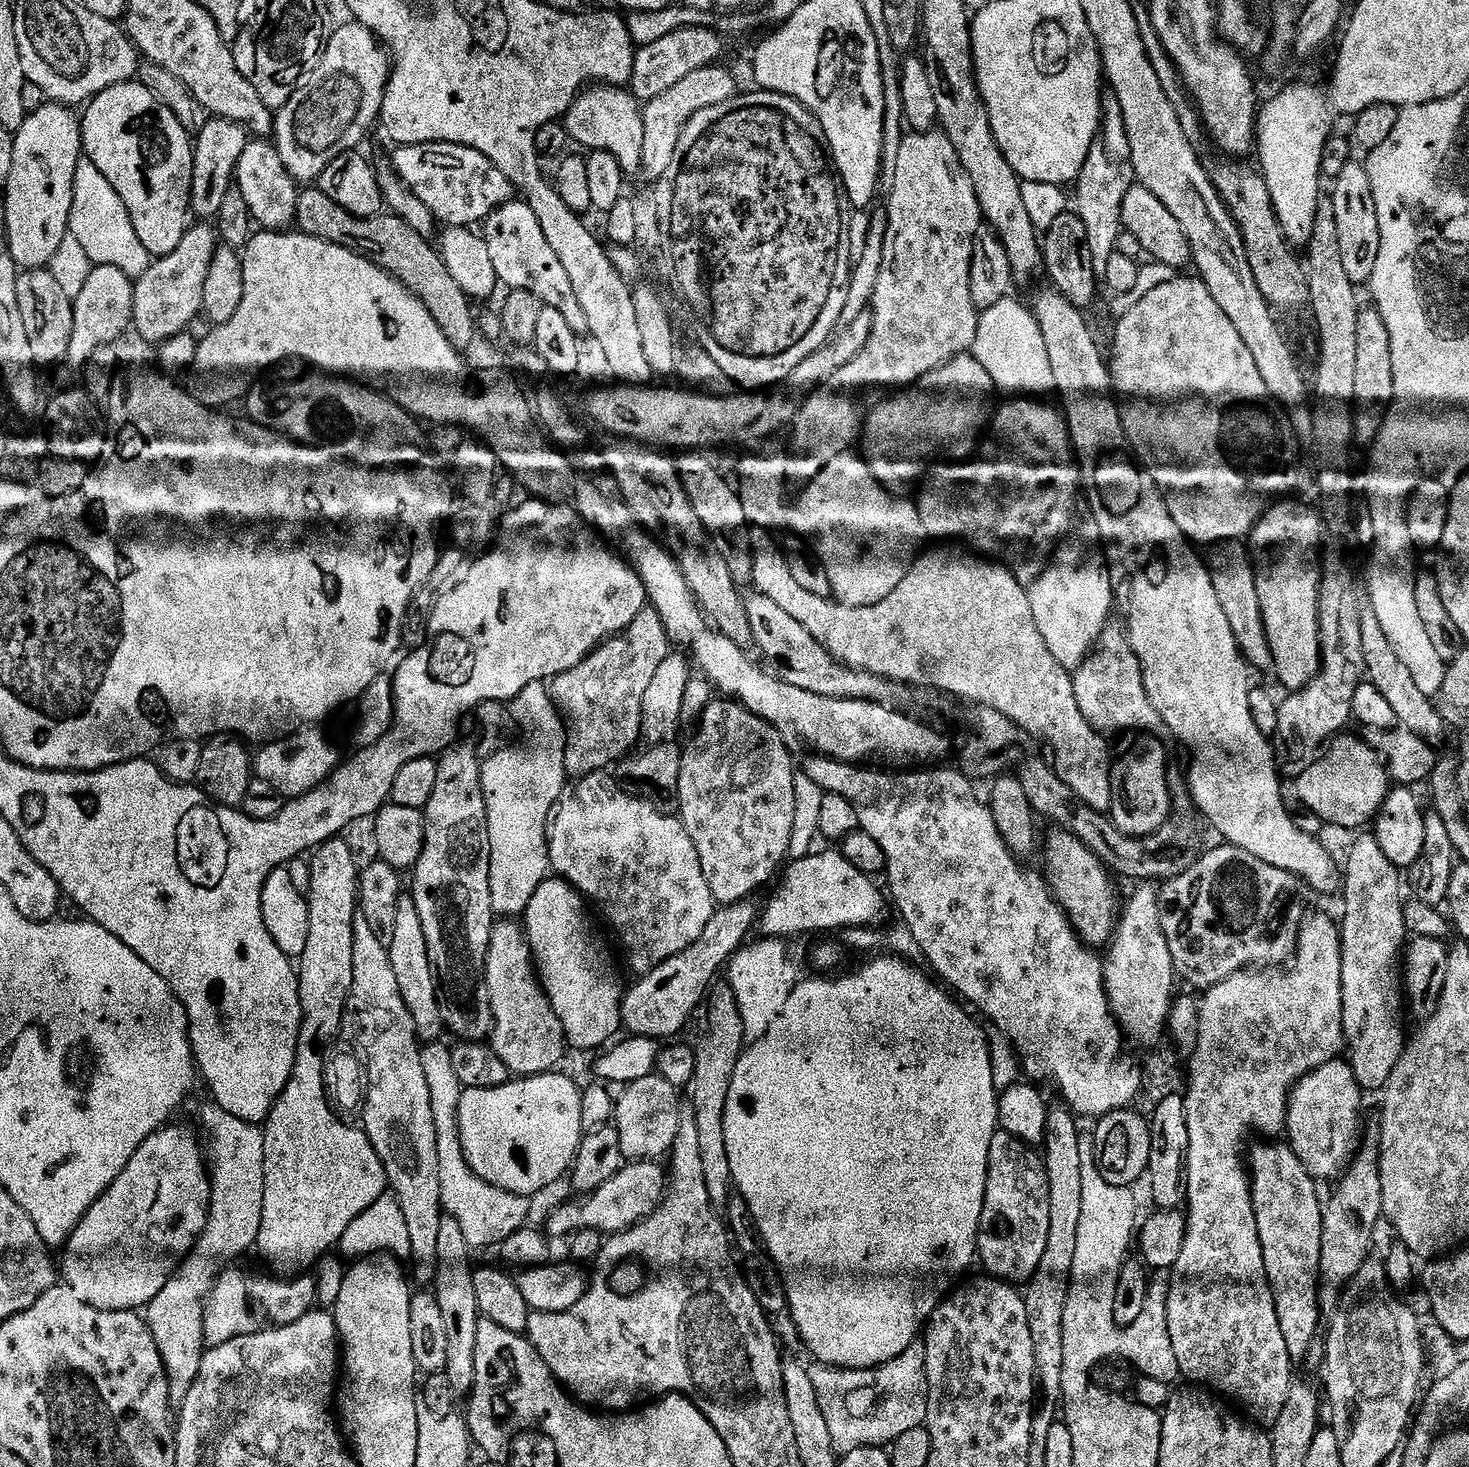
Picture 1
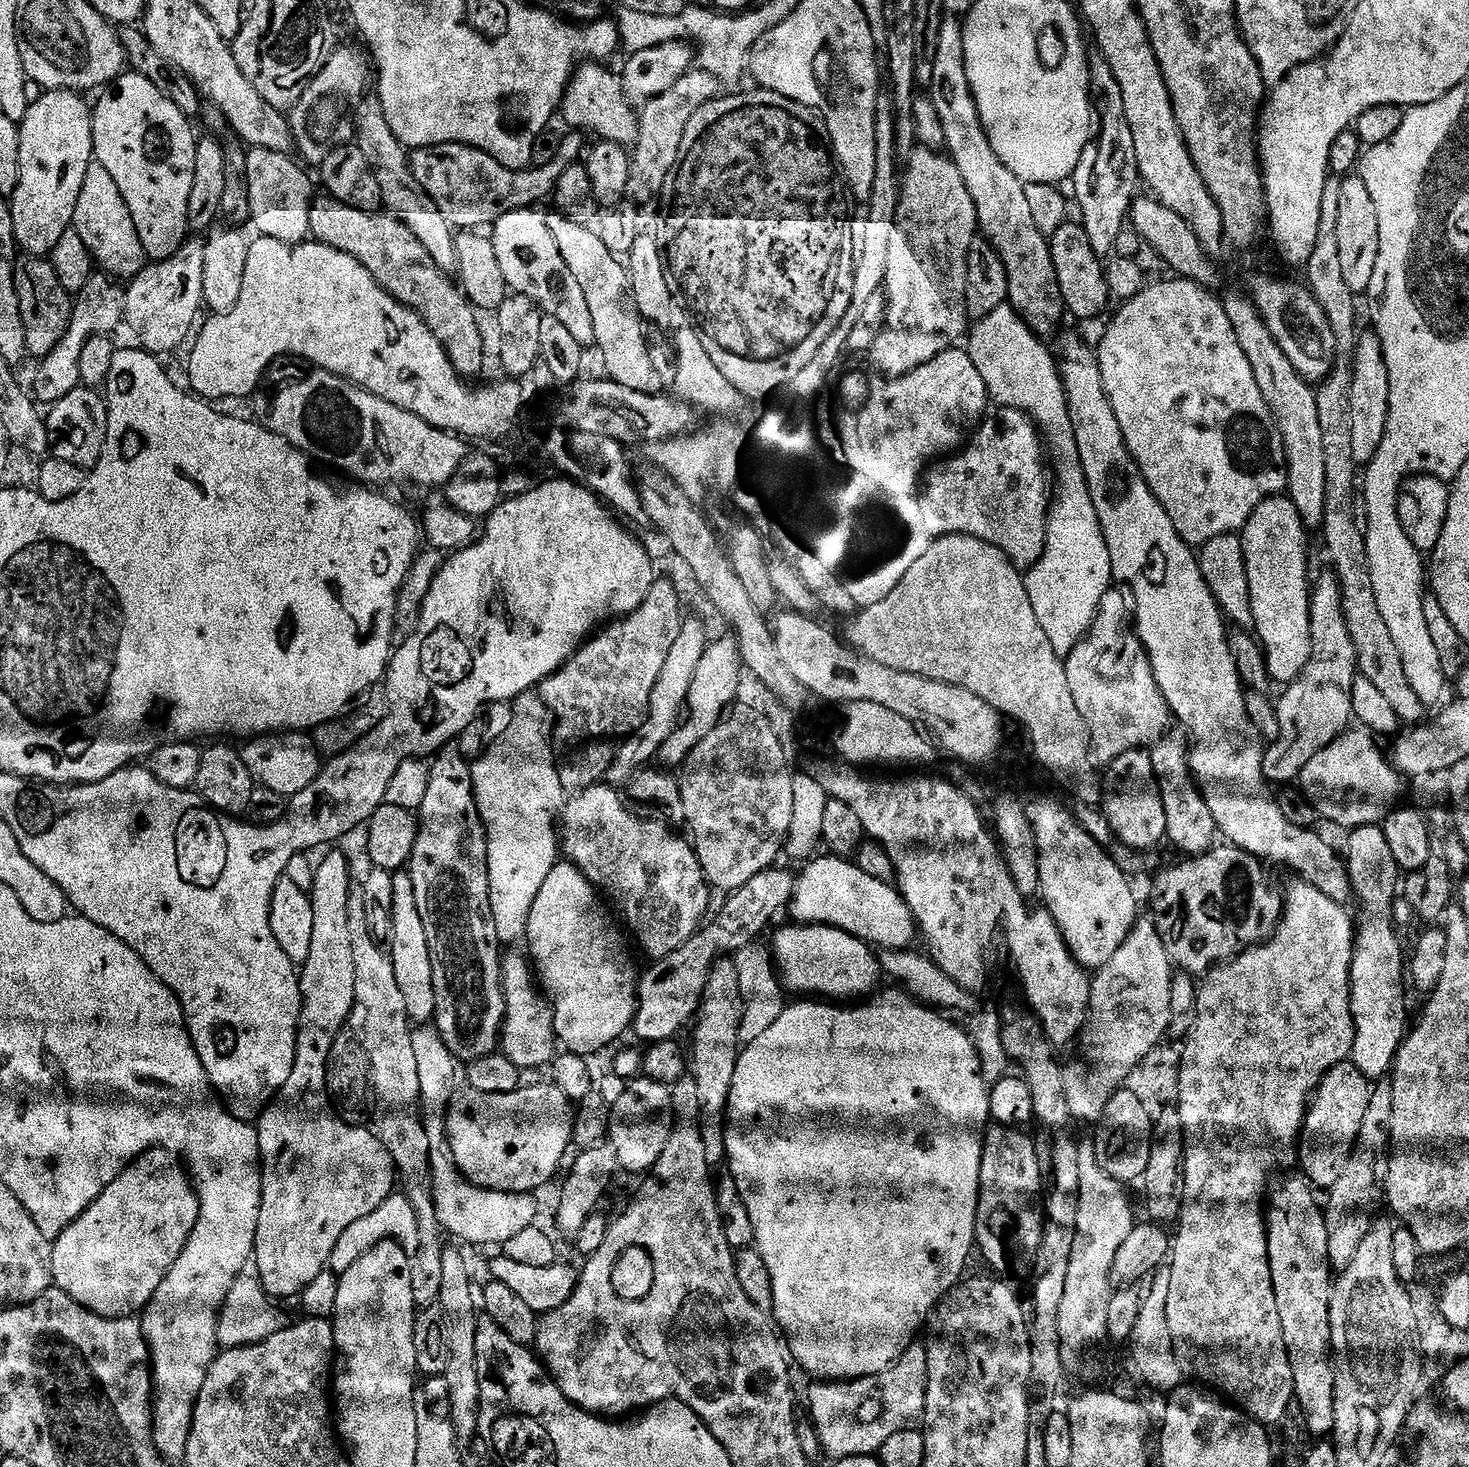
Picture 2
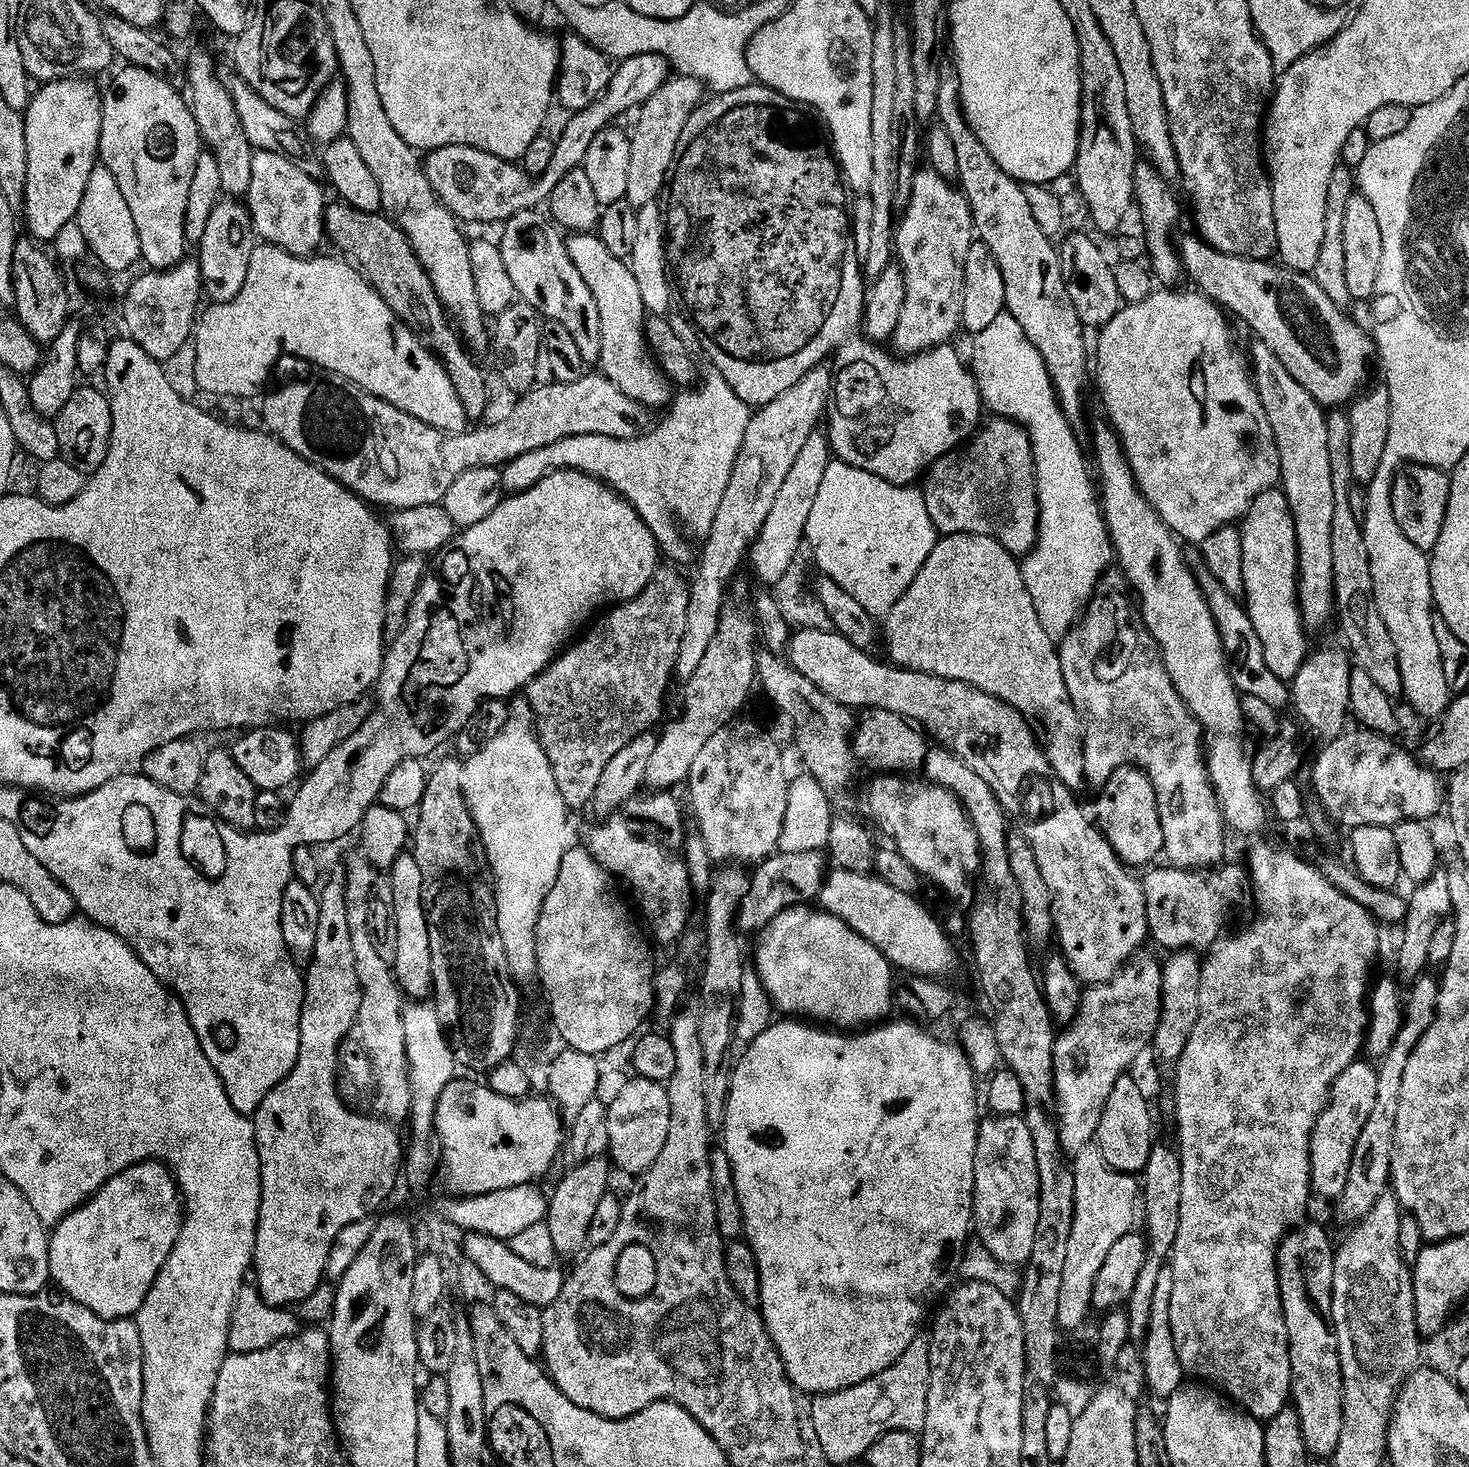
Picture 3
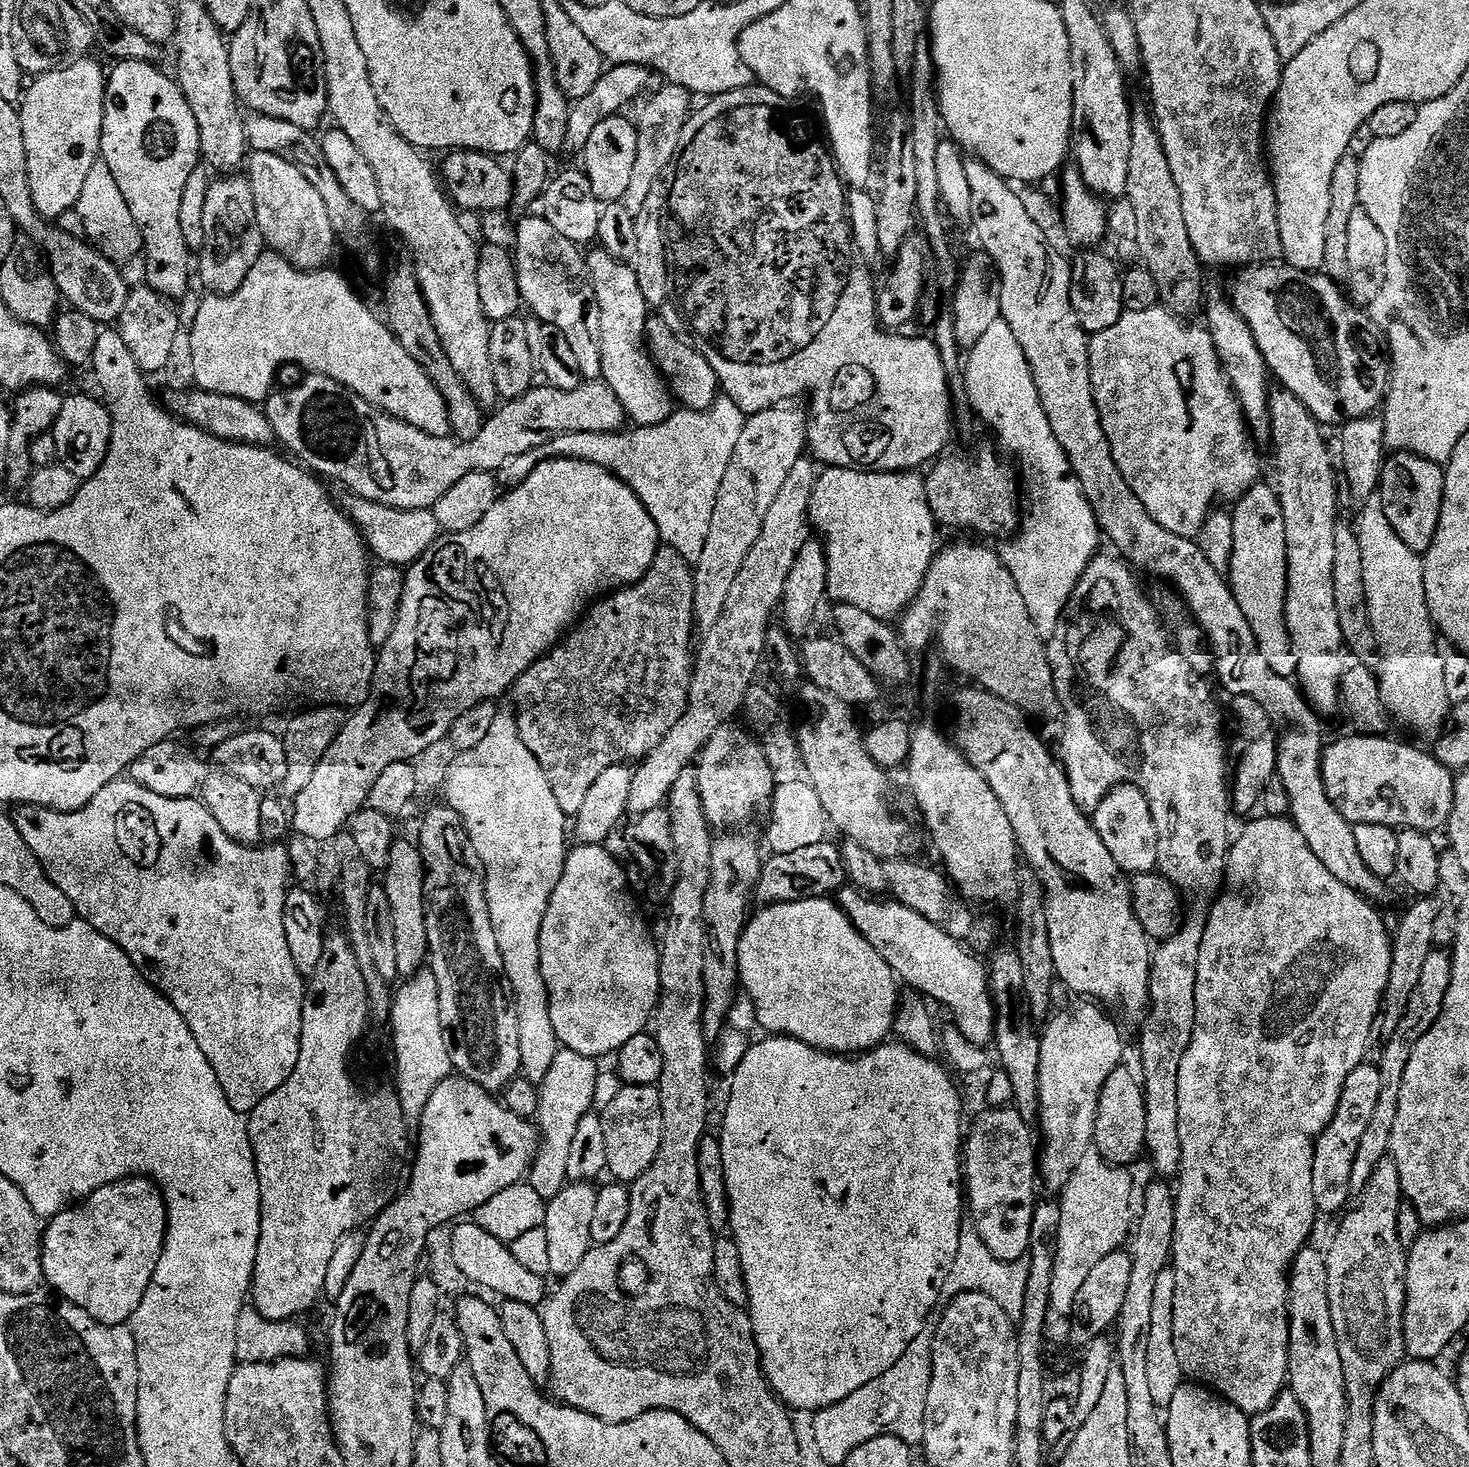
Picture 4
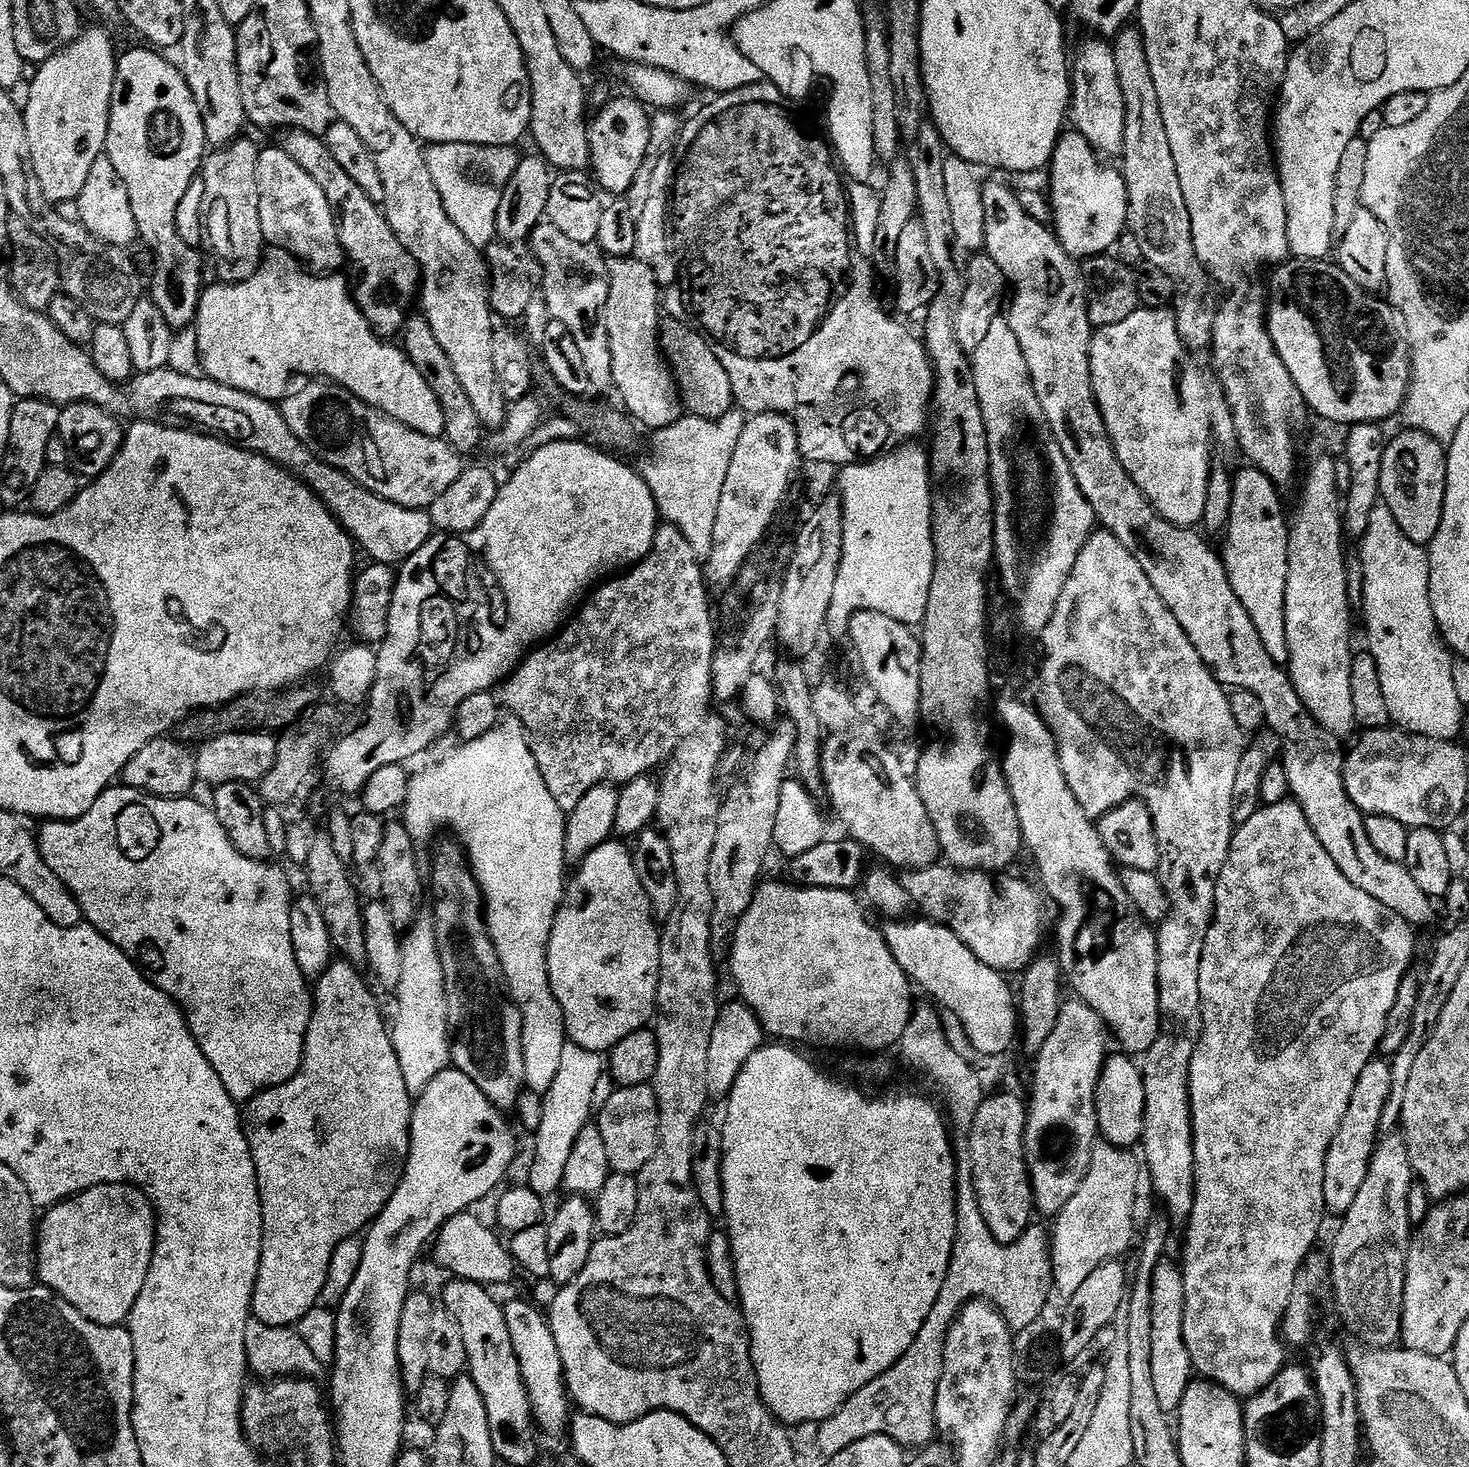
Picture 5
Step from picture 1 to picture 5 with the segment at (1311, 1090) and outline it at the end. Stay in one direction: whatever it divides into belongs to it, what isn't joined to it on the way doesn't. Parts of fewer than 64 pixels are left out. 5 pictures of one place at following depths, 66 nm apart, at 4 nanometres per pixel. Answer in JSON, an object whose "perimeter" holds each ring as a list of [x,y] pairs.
{"perimeter":[[[1373,1058],[1366,1066],[1366,1070],[1362,1070],[1354,1086],[1354,1094],[1350,1098],[1350,1110],[1346,1110],[1346,1118],[1342,1118],[1342,1126],[1338,1126],[1334,1142],[1330,1142],[1322,1190],[1325,1209],[1331,1215],[1333,1212],[1336,1218],[1343,1218],[1350,1210],[1350,1206],[1354,1206],[1354,1198],[1358,1198],[1358,1190],[1362,1190],[1362,1182],[1366,1182],[1372,1155],[1376,1153],[1378,1137],[1382,1132],[1382,1110],[1394,1087],[1392,1068],[1388,1064],[1391,1063],[1387,1059]]]}

